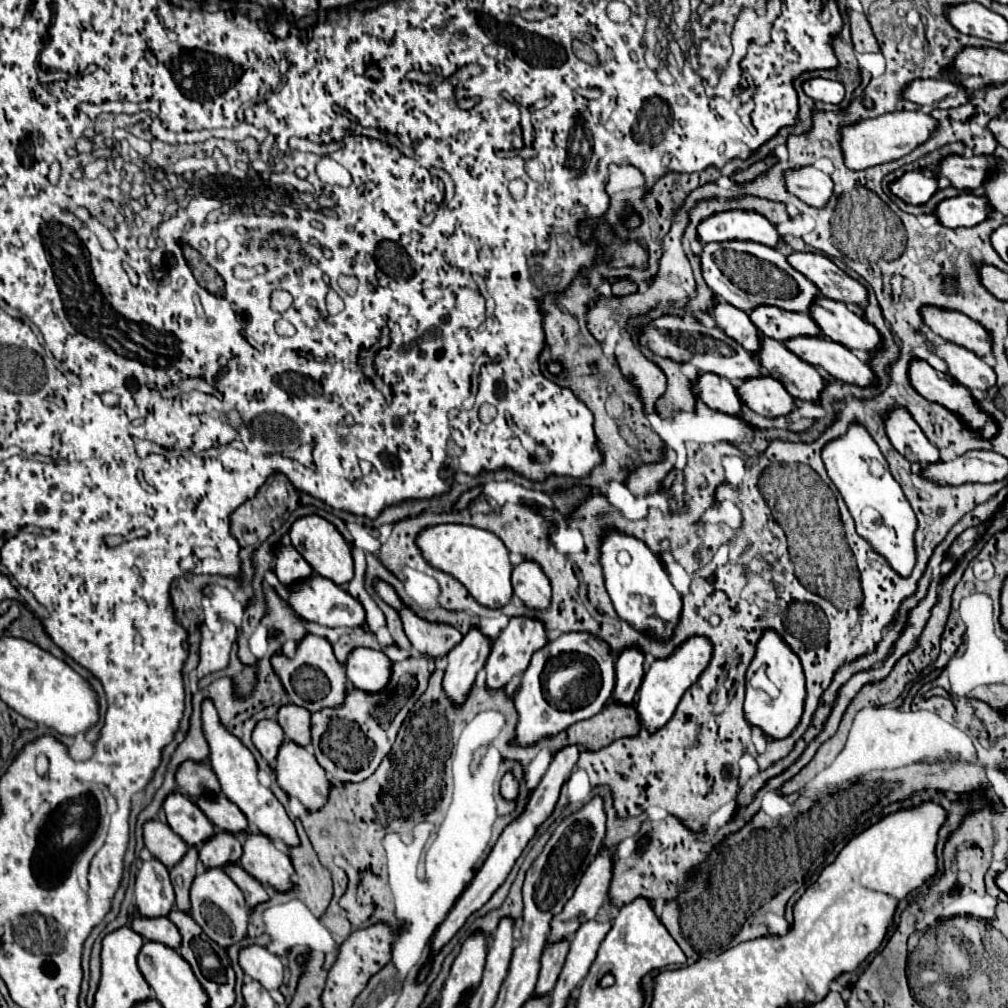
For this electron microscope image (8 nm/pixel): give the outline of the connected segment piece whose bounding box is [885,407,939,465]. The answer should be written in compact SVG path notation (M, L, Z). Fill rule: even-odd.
M901 407L887 415L887 437L893 447L911 463L931 465L939 461L939 449L925 437L913 417Z

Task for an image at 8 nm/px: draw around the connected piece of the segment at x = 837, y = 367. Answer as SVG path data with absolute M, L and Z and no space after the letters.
M795 337L787 341L787 349L813 367L825 369L843 383L857 387L869 387L875 383L875 373L869 363L859 361L847 347L831 339Z

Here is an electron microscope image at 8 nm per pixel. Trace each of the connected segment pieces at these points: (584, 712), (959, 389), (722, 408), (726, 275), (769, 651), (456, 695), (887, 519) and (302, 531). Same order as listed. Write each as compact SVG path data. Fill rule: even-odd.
M563 633L557 639L549 641L547 647L539 649L521 677L517 693L513 695L513 703L519 715L515 737L511 745L517 747L531 747L543 739L551 739L571 727L577 721L589 719L597 715L613 695L615 687L615 663L611 649L605 641L593 637L591 633ZM579 665L579 673L569 681L561 699L555 699L547 691L549 675L559 671L561 667L575 667Z
M913 359L911 363L911 369L909 369L909 377L911 377L911 385L917 389L919 395L923 395L925 399L933 401L933 403L939 403L943 407L947 407L949 411L953 411L955 415L959 415L959 419L971 427L973 431L977 431L983 439L993 439L997 433L999 433L999 425L995 423L995 417L989 415L987 411L983 411L975 397L971 395L971 391L967 387L963 387L955 377L951 377L949 373L941 373L941 371L935 371L927 361L921 361L921 359Z
M705 373L697 381L697 389L699 389L699 401L703 401L713 411L727 415L741 413L743 401L739 399L737 389L727 379L713 373Z
M707 243L701 267L703 277L713 293L747 313L751 313L759 305L771 305L793 313L811 313L811 305L821 297L821 291L815 287L815 283L795 271L787 263L787 257L783 253L771 247L763 247L761 243Z
M765 631L763 637L757 643L757 653L755 659L747 671L747 681L755 675L757 669L765 667L767 677L779 687L779 697L773 703L767 703L767 699L759 699L759 695L755 693L755 689L751 685L747 685L747 697L745 697L745 721L751 727L759 727L763 731L765 737L769 739L785 739L787 735L793 733L793 729L799 725L801 715L803 715L803 703L805 703L805 675L799 663L799 657L783 643L783 639L775 633L775 631Z
M471 629L463 641L449 651L447 669L443 675L443 691L453 705L463 705L471 687L477 679L477 673L487 661L491 645L481 635L479 629Z
M851 425L849 433L825 445L823 463L855 521L857 533L877 555L887 559L889 567L899 577L911 575L915 567L915 511L907 503L901 485L893 479L889 463L871 435L861 425Z
M309 515L293 523L289 533L293 547L303 555L303 559L313 567L313 571L325 579L331 579L333 583L345 587L353 579L353 559L351 559L351 547L343 539L343 535L323 517Z

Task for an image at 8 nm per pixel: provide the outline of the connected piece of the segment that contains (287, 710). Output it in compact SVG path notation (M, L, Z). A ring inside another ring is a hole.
M285 705L279 709L277 723L283 727L289 741L307 747L311 743L311 713L297 705Z

